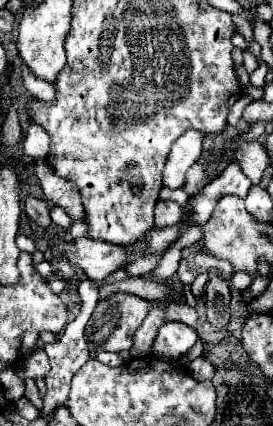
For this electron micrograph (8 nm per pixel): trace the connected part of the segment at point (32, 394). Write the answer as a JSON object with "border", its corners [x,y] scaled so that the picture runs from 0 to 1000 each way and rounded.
{"border":[[[103,887],[103,892],[95,892],[95,920],[88,920],[88,930],[95,930],[117,948],[132,948],[132,958],[147,958],[147,953],[154,953],[154,934],[147,934],[147,925],[139,925],[132,892],[117,892],[117,887]]]}

